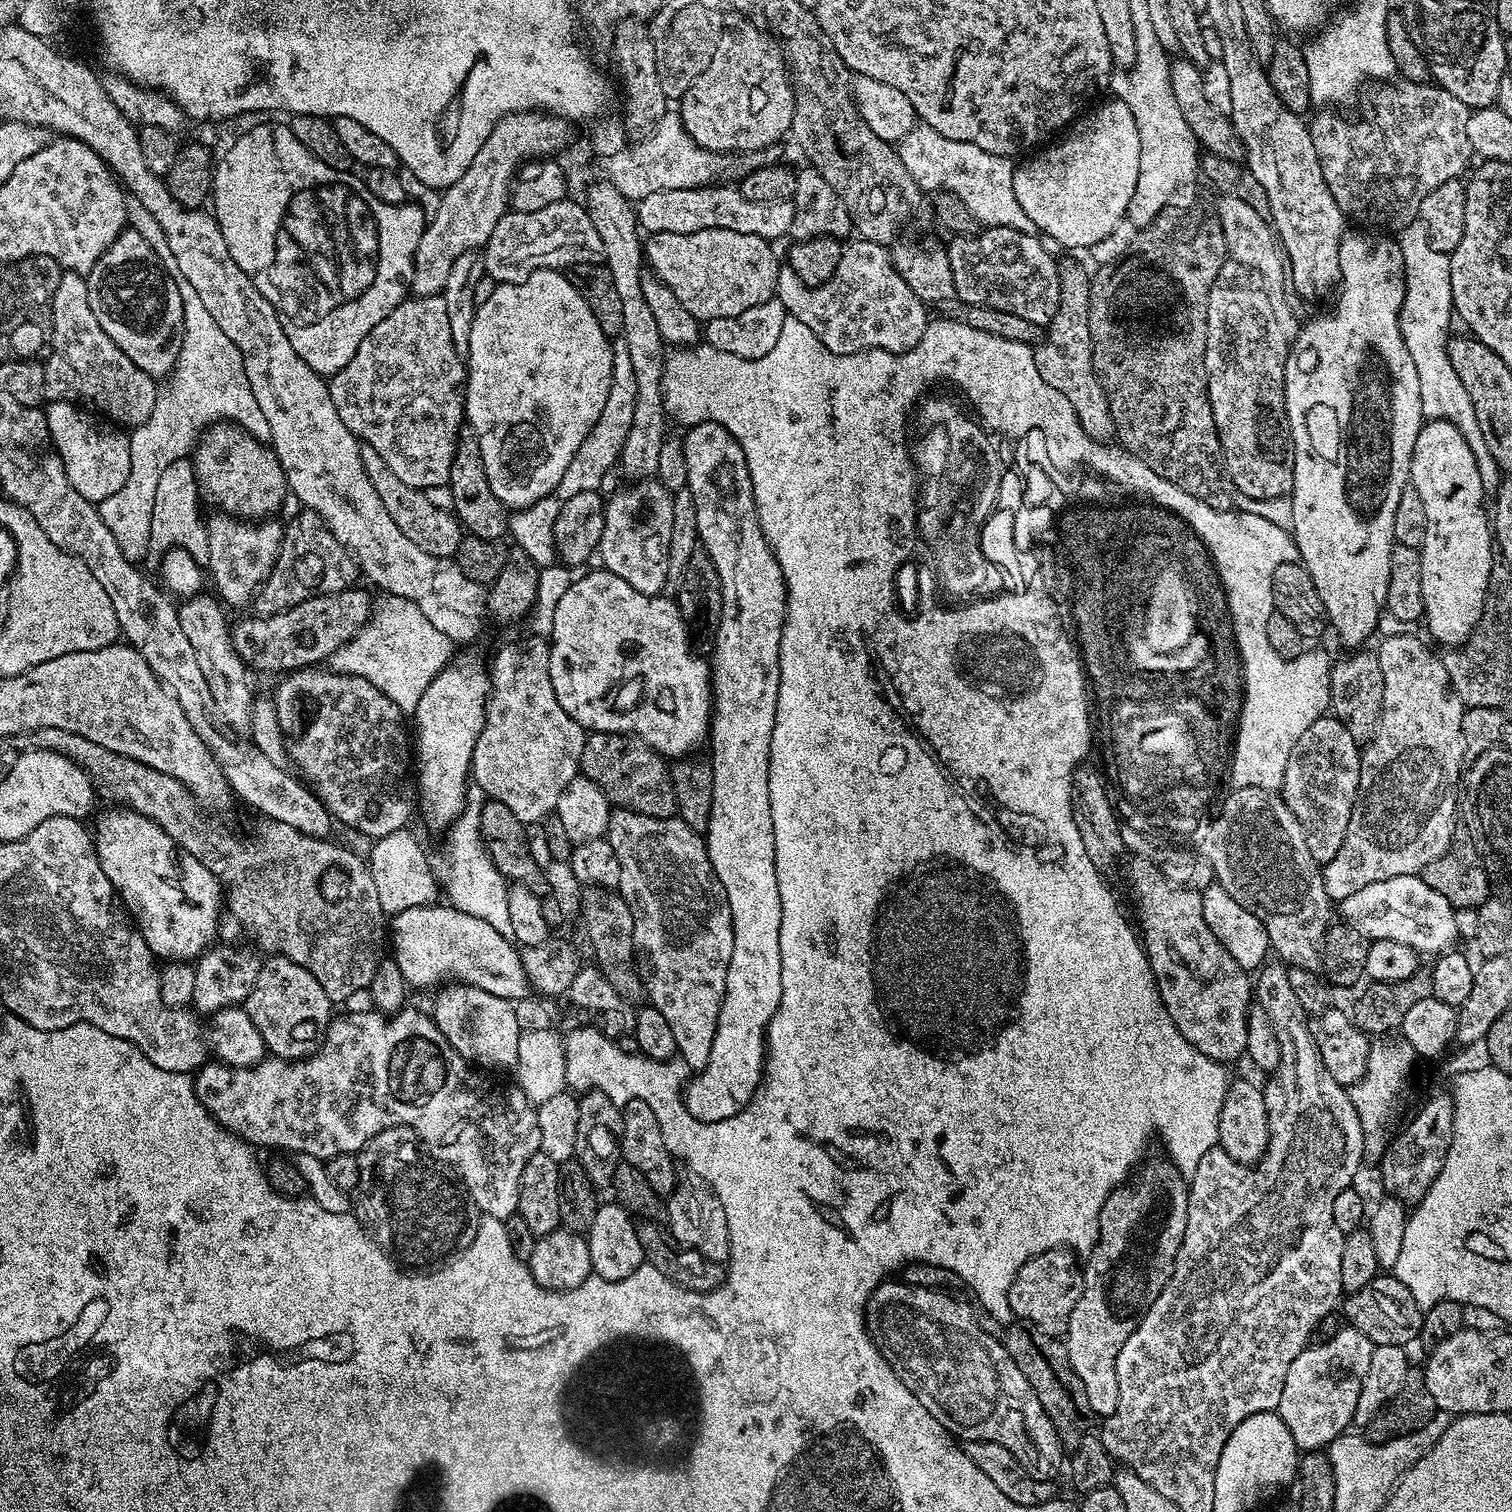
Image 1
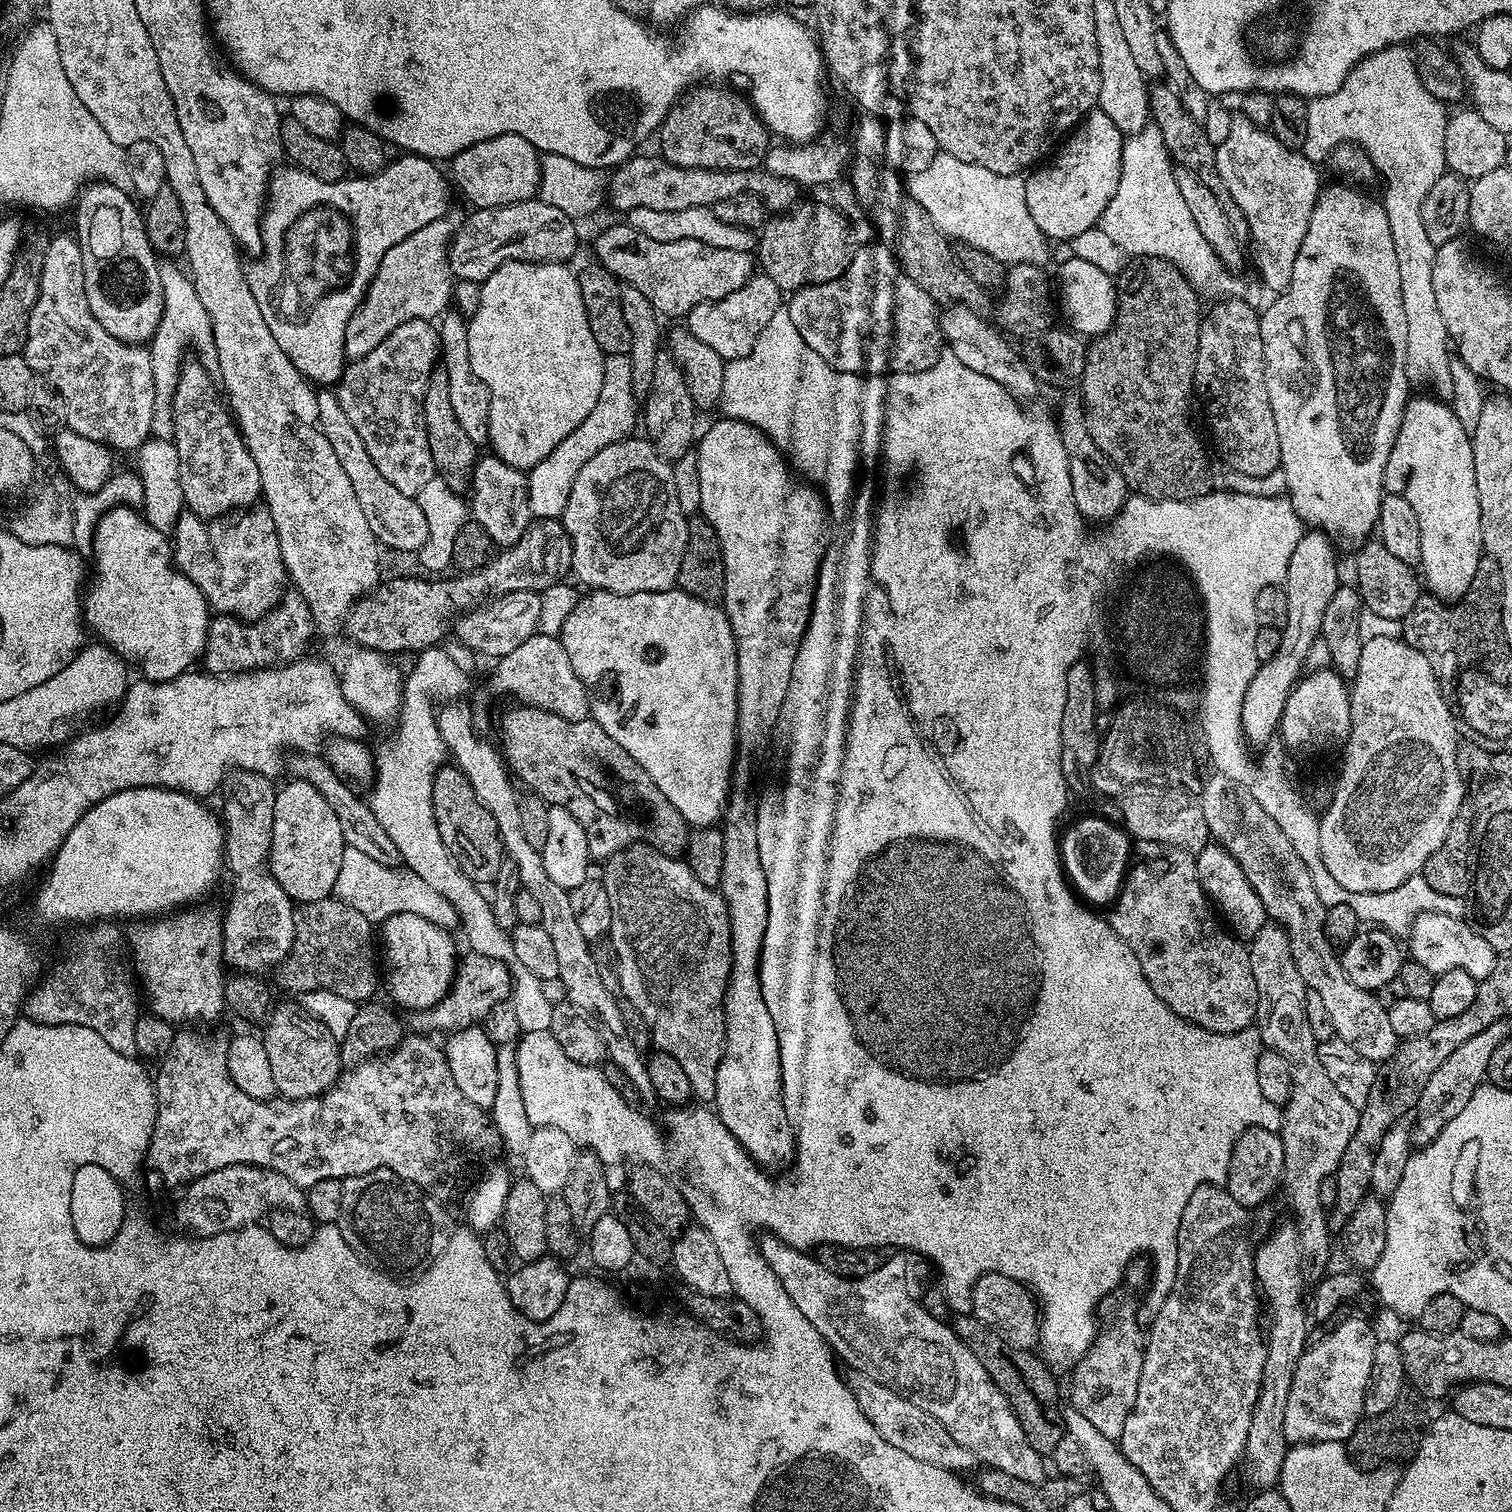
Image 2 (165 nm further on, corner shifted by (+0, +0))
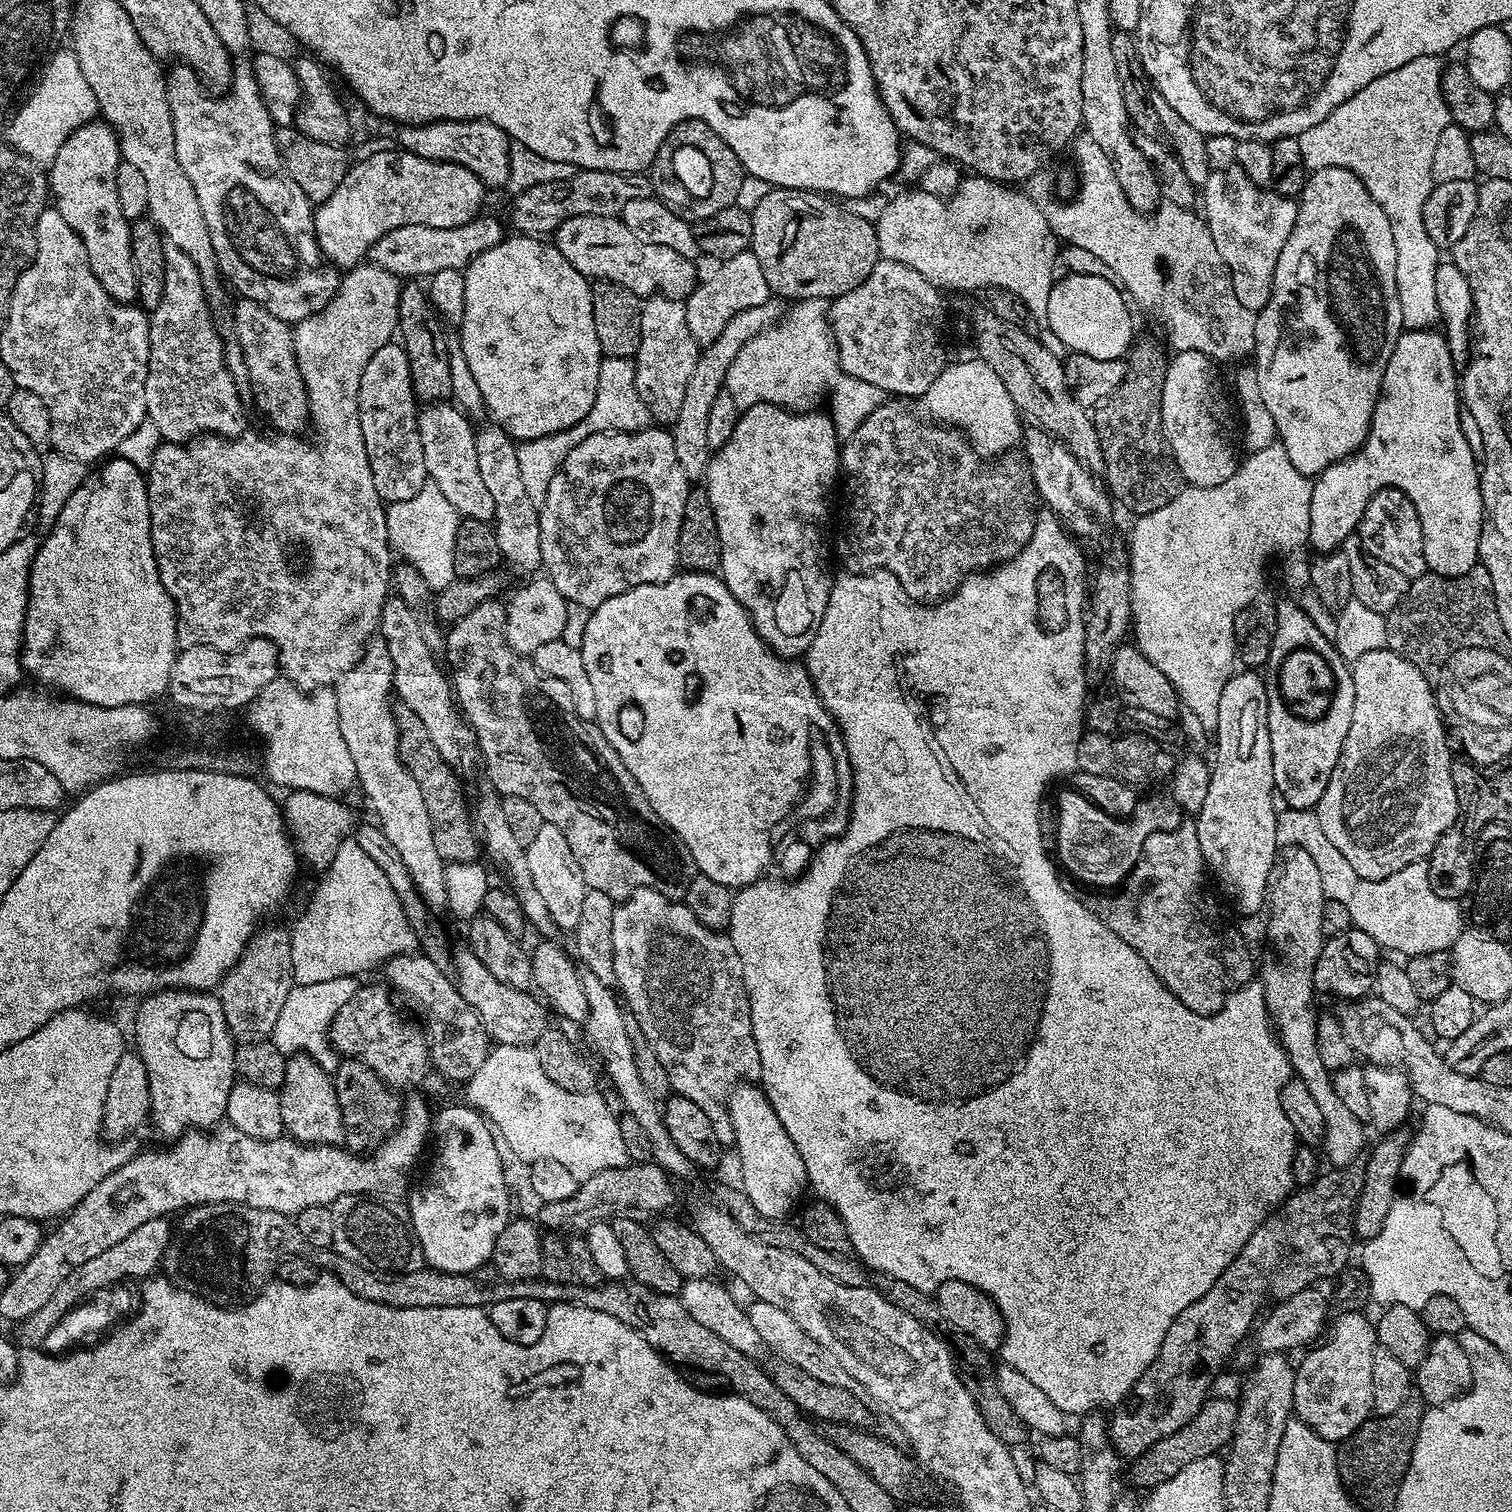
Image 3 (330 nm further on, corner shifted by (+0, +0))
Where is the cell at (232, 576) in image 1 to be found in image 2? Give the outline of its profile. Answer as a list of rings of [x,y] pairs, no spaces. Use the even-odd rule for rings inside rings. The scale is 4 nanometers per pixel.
[[[185,359],[180,365],[180,377],[172,395],[170,439],[178,450],[178,474],[187,511],[205,518],[224,518],[237,510],[255,505],[261,499],[258,466],[254,463],[254,458],[250,458],[250,450],[244,445],[244,438],[222,399],[213,373],[211,376],[196,360]]]

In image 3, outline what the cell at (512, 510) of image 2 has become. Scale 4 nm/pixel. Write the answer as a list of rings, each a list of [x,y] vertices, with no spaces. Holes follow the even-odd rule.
[[[437,402],[419,409],[416,425],[420,431],[422,456],[426,458],[428,479],[438,484],[443,497],[454,506],[461,517],[470,520],[492,520],[494,501],[482,483],[482,473],[478,471],[476,453],[476,432],[461,409],[452,402]]]

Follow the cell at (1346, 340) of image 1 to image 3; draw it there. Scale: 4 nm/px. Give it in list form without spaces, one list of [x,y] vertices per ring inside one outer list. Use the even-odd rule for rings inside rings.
[[[1321,168],[1313,171],[1312,176],[1304,184],[1298,195],[1296,221],[1290,238],[1286,238],[1286,246],[1282,246],[1282,254],[1278,254],[1278,266],[1274,266],[1274,282],[1270,302],[1256,313],[1254,326],[1254,365],[1258,374],[1259,389],[1263,401],[1270,410],[1271,417],[1276,420],[1278,442],[1290,454],[1290,462],[1294,462],[1294,470],[1302,475],[1315,478],[1325,472],[1333,460],[1345,460],[1353,452],[1357,452],[1368,437],[1367,428],[1372,421],[1374,408],[1380,400],[1380,387],[1386,374],[1386,362],[1390,362],[1390,354],[1394,354],[1394,346],[1401,332],[1405,331],[1402,322],[1402,302],[1398,302],[1398,282],[1394,278],[1394,234],[1390,231],[1390,218],[1386,218],[1386,210],[1374,202],[1370,190],[1366,190],[1363,182],[1350,170],[1345,168]]]

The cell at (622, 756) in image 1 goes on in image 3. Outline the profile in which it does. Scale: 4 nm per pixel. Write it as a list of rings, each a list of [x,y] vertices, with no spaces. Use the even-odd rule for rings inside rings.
[[[496,598],[482,602],[478,606],[474,606],[474,610],[470,610],[470,614],[453,622],[447,629],[442,653],[446,664],[446,659],[448,659],[447,667],[450,669],[450,683],[454,699],[464,719],[468,721],[469,728],[475,731],[479,755],[484,755],[484,768],[488,771],[488,780],[497,788],[493,789],[501,797],[513,796],[531,802],[538,809],[538,814],[542,814],[545,824],[558,826],[558,830],[562,830],[562,835],[566,838],[566,843],[570,845],[570,850],[578,862],[578,870],[582,870],[585,889],[602,890],[602,894],[610,894],[610,898],[617,902],[627,900],[628,896],[639,888],[658,890],[658,894],[662,894],[666,898],[683,901],[694,875],[692,857],[684,851],[680,841],[660,821],[658,814],[654,814],[654,806],[650,806],[646,794],[642,794],[642,786],[638,786],[638,782],[634,782],[634,774],[630,774],[630,770],[626,770],[626,762],[622,762],[622,758],[618,758],[618,750],[614,750],[614,746],[610,746],[610,742],[606,742],[600,725],[576,715],[572,695],[570,695],[570,686],[566,686],[566,682],[562,682],[558,678],[537,672],[536,665],[529,657],[520,655],[508,645],[504,637],[506,607],[503,603],[499,604],[500,602]]]

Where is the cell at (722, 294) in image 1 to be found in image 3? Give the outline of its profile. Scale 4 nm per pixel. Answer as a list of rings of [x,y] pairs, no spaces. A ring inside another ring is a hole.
[[[579,216],[557,226],[554,233],[557,250],[589,281],[609,280],[626,286],[636,296],[647,298],[658,295],[671,300],[684,300],[697,286],[696,264],[678,250],[642,242],[619,218],[614,216]]]

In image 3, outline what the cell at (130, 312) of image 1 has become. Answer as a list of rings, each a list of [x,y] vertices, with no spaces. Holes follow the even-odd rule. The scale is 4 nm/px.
[[[107,122],[84,124],[78,130],[74,130],[74,134],[66,138],[66,142],[62,142],[58,154],[52,159],[48,172],[48,187],[58,214],[62,214],[70,230],[74,230],[78,238],[82,238],[82,246],[86,246],[86,258],[90,262],[90,270],[94,270],[94,278],[102,282],[102,290],[106,290],[110,298],[132,302],[136,300],[136,275],[130,254],[132,225],[122,214],[122,206],[118,203],[116,181],[121,159],[120,142],[116,138],[115,128],[110,127]]]

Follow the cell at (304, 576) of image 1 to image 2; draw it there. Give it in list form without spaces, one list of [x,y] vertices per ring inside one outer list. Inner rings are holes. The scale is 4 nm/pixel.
[[[292,590],[270,609],[261,620],[242,621],[235,616],[217,615],[208,625],[208,641],[204,643],[202,664],[209,673],[231,674],[233,672],[253,672],[256,668],[274,668],[277,664],[291,664],[305,655],[308,643],[314,637],[312,615],[300,593]]]

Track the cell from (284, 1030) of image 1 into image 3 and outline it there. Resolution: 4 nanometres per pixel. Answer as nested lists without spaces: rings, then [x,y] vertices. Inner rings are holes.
[[[295,1054],[287,1057],[285,1080],[278,1091],[284,1131],[291,1139],[298,1140],[301,1144],[315,1145],[339,1145],[343,1141],[342,1110],[339,1109],[333,1077],[311,1055]]]

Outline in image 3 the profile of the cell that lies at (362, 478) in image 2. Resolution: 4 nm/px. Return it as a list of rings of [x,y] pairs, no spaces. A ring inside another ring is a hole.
[[[237,299],[236,336],[238,347],[244,357],[247,375],[252,375],[252,384],[256,387],[256,404],[272,419],[273,429],[288,434],[300,430],[309,423],[308,396],[304,392],[302,374],[294,354],[292,328],[285,320],[274,318],[270,310],[258,306],[258,302]]]

